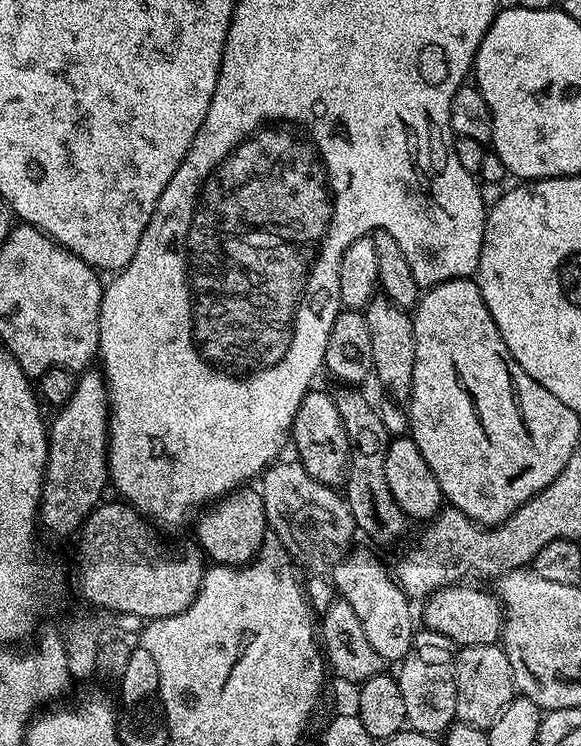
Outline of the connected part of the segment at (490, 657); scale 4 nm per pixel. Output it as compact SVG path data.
M499 643L461 647L456 654L456 689L457 717L465 724L487 730L517 695L510 658L506 658L503 647Z

